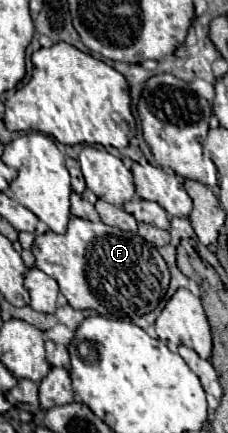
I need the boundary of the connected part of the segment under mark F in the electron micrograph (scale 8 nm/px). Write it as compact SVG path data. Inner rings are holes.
M70 217L64 235L46 231L32 243L36 267L54 277L60 293L74 309L94 309L102 317L140 317L156 309L168 289L170 271L158 249L136 233L124 233L104 223Z

